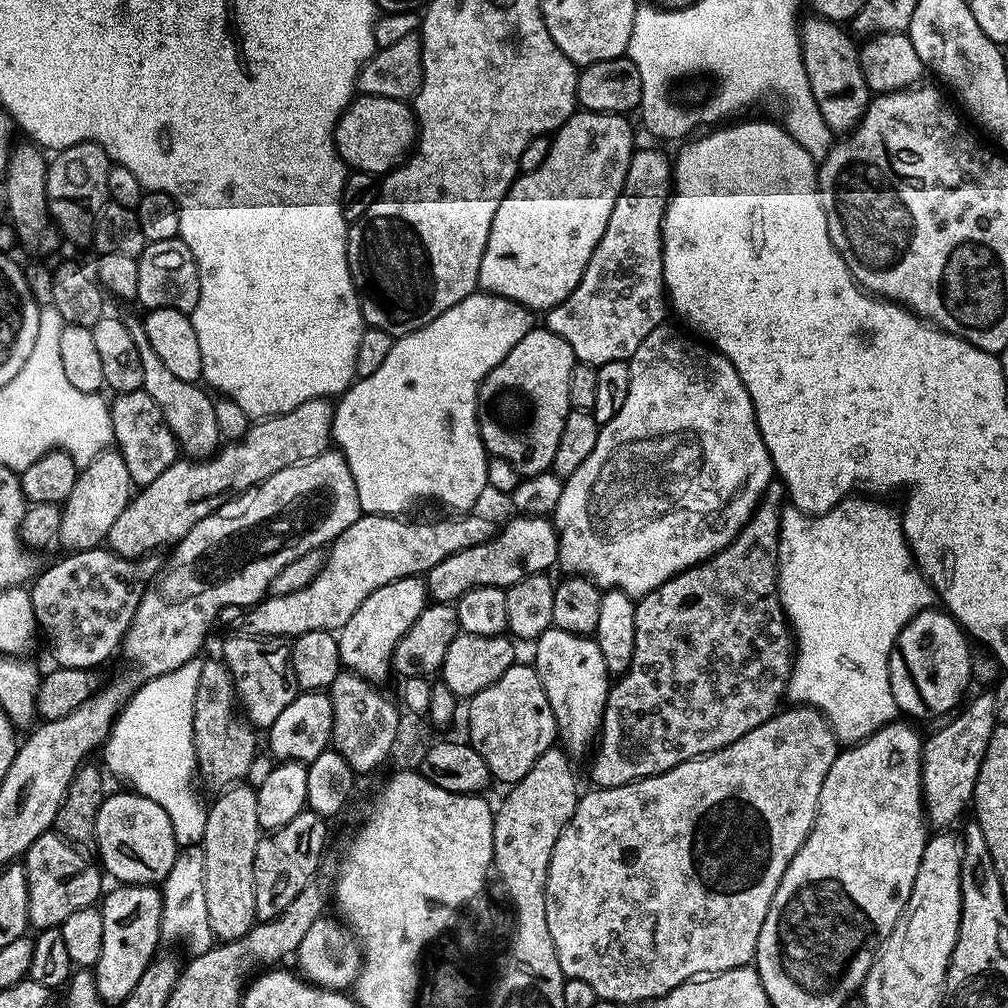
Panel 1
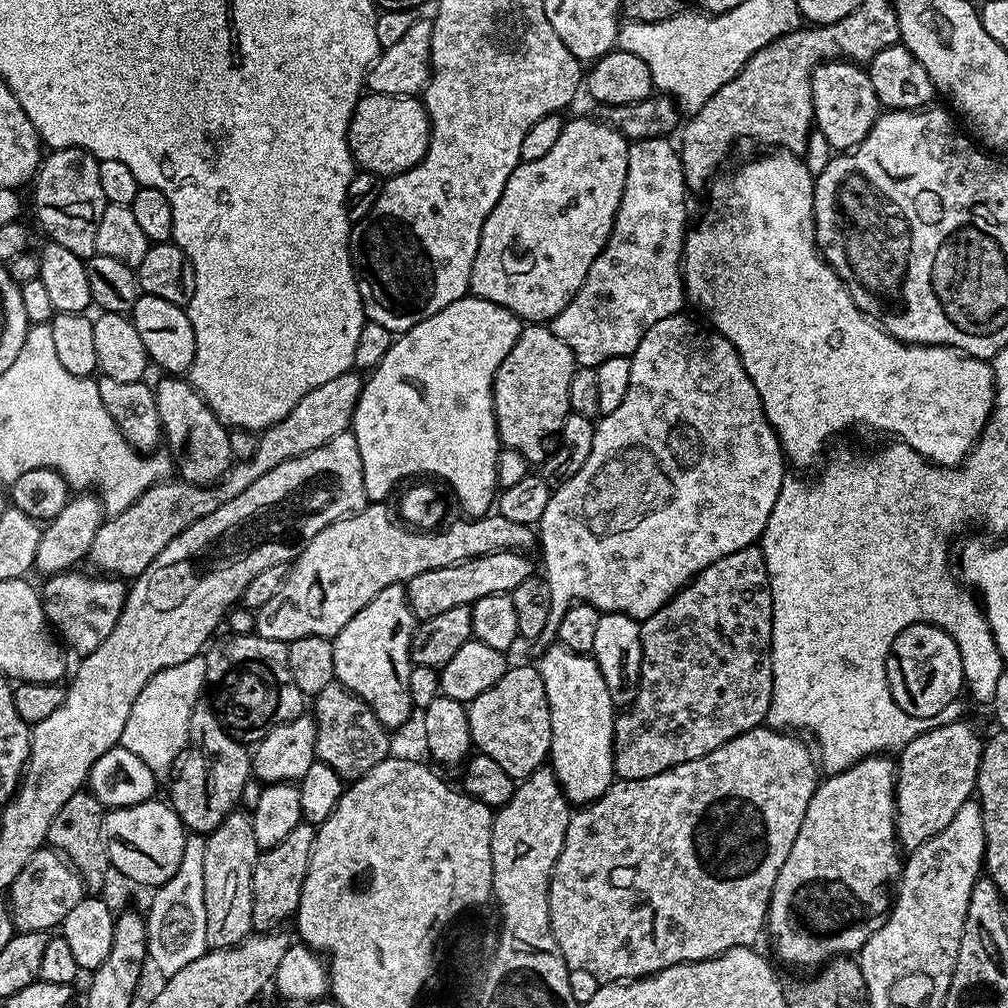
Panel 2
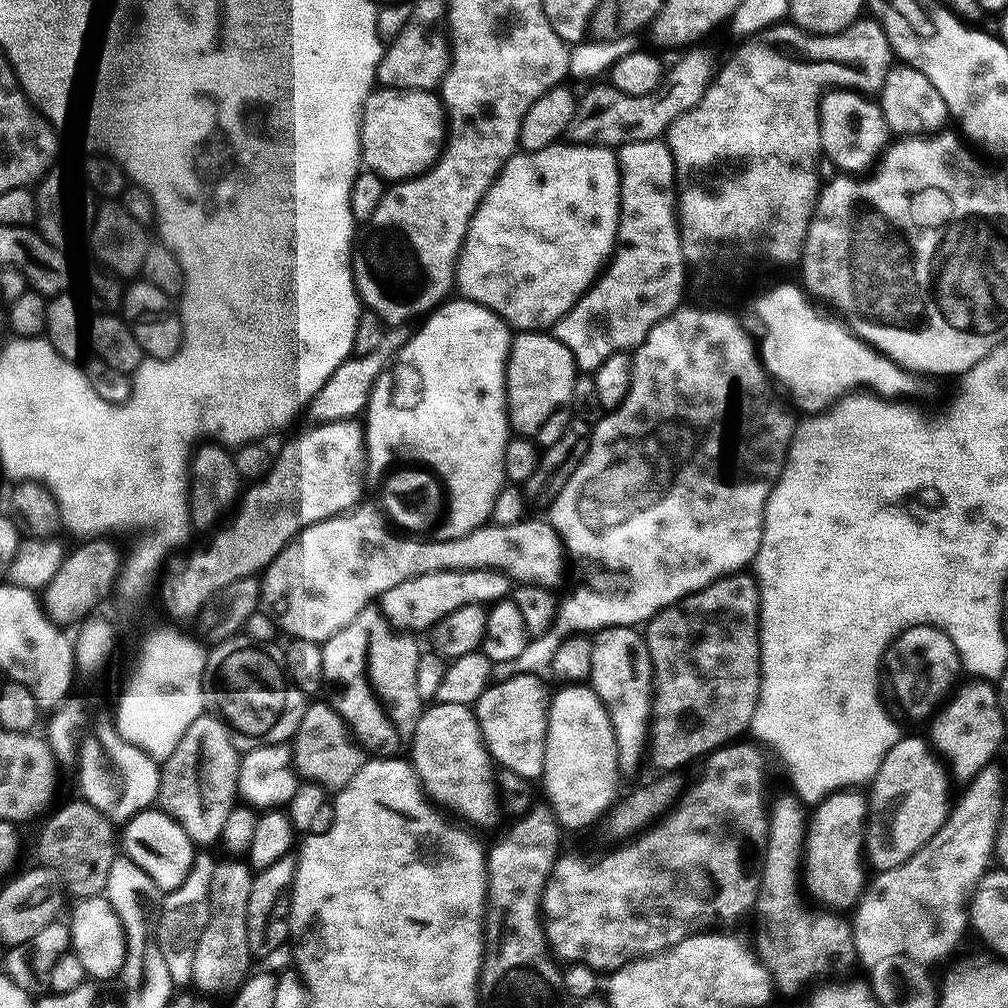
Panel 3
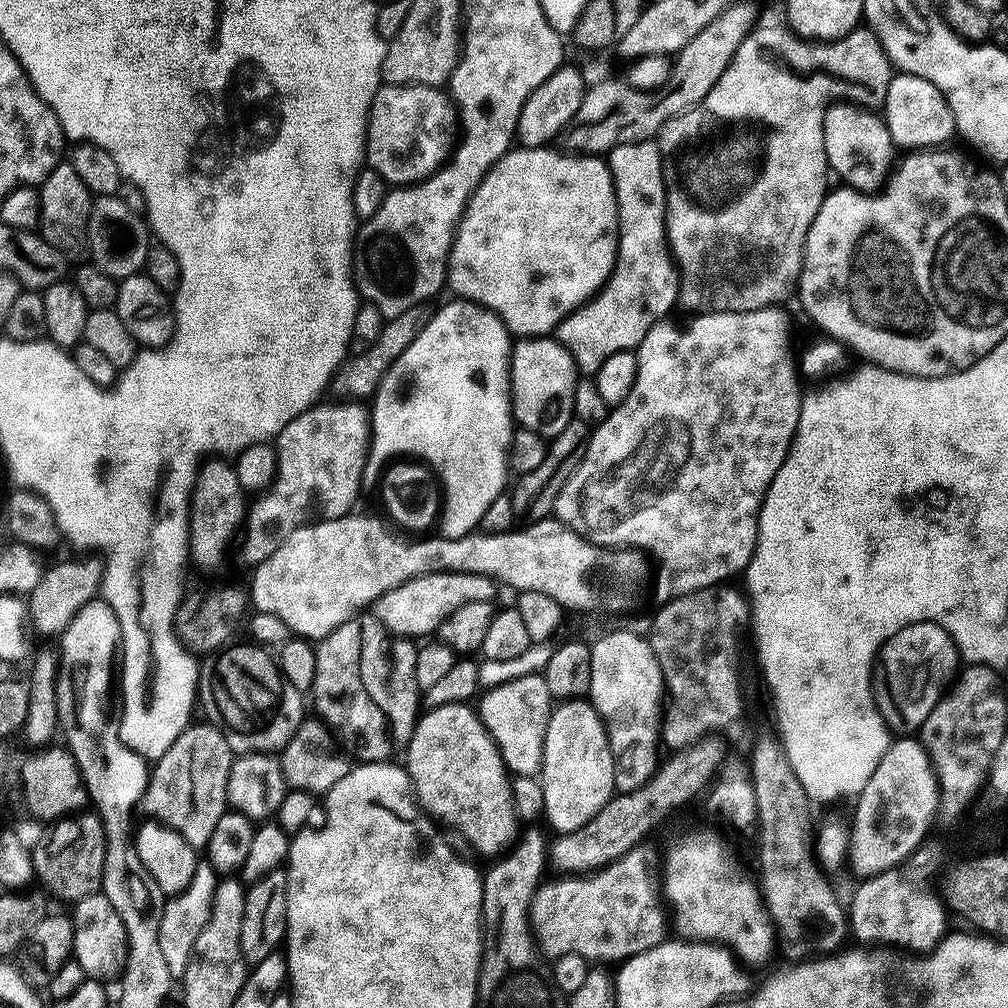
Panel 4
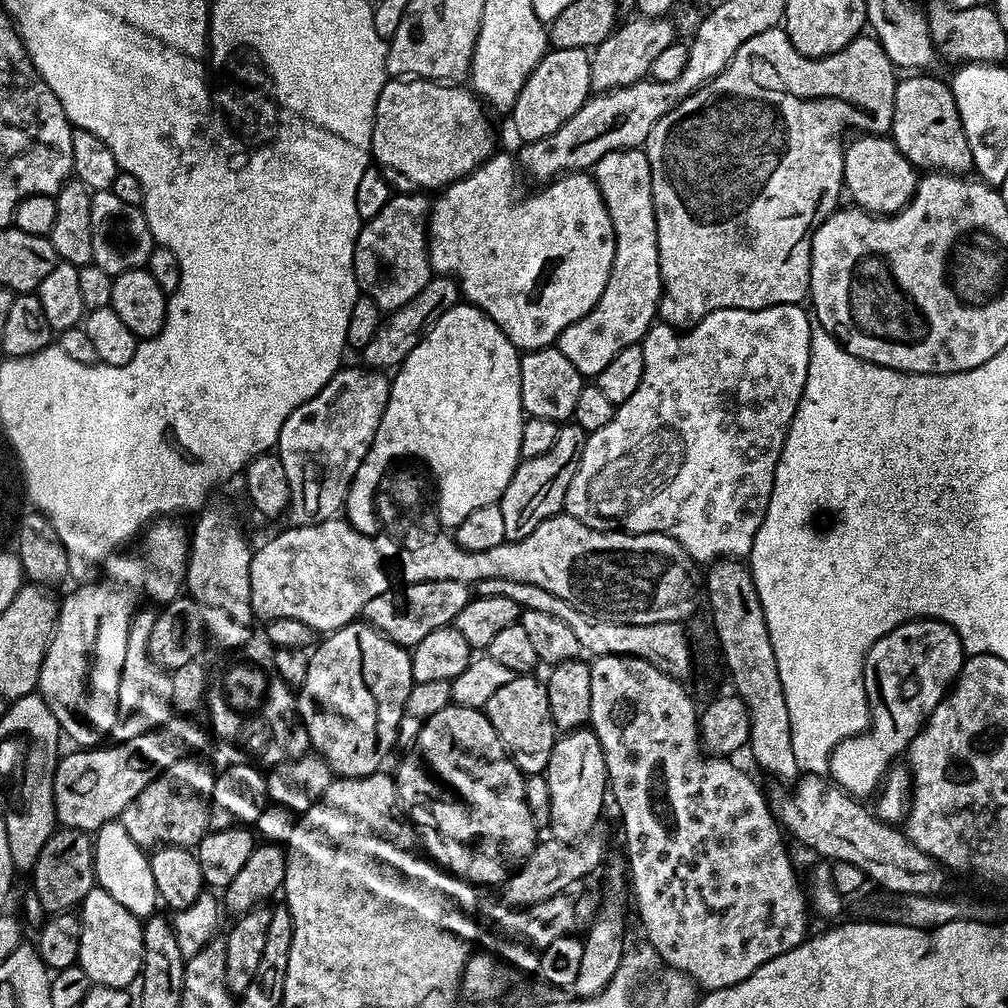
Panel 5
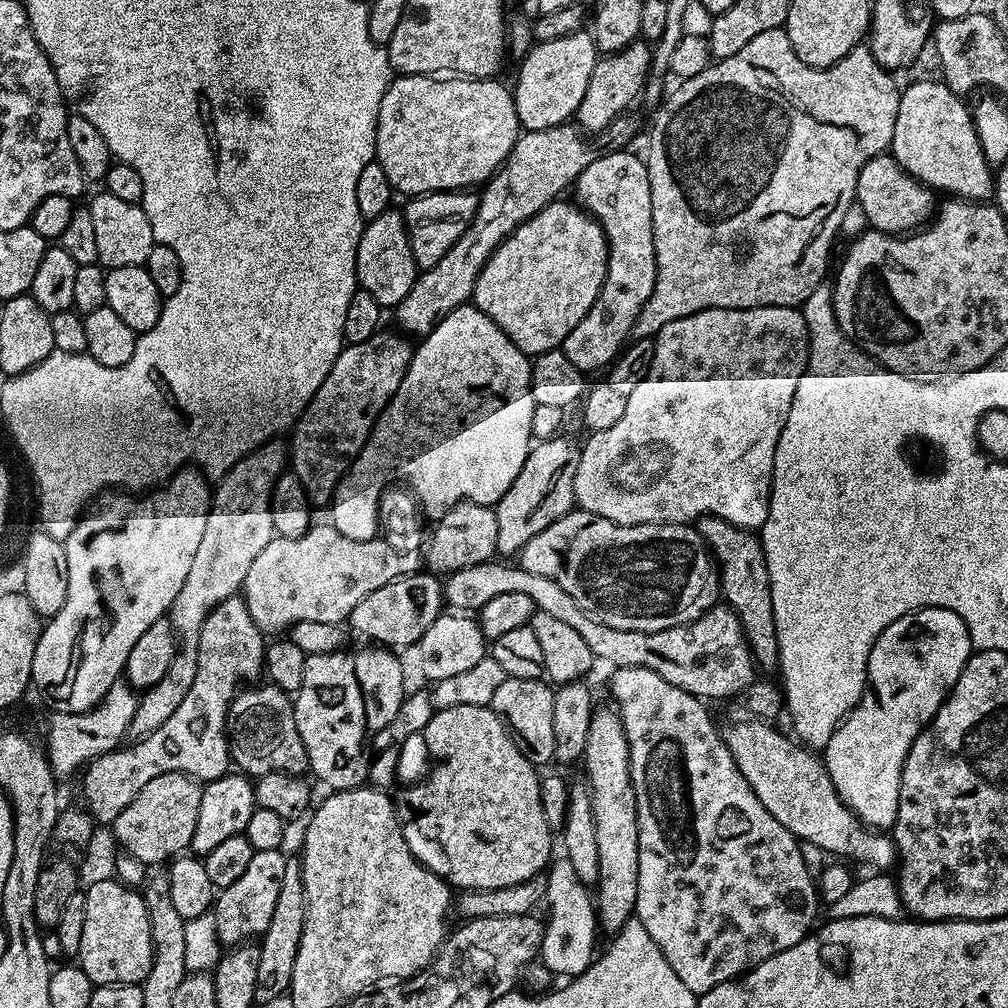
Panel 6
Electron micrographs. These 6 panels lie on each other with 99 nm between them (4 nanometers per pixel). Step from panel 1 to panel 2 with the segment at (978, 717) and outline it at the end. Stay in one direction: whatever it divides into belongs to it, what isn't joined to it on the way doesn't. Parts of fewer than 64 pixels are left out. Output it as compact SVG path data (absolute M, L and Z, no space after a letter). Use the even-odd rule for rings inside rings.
M962 721L953 724L940 724L929 732L917 731L916 736L899 749L900 760L896 766L896 839L899 847L911 850L923 844L924 840L934 838L940 831L946 830L962 804L973 799L976 792L976 775L980 769L980 759L984 753L984 740L974 729Z

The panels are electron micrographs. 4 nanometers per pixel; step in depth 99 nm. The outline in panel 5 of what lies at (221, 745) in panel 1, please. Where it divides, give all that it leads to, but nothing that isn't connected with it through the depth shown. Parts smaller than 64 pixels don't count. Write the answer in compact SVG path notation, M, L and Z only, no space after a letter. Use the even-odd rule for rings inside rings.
M185 758L174 762L162 775L154 778L118 818L126 826L126 834L145 850L157 846L195 849L210 831L212 795L217 773L200 758Z

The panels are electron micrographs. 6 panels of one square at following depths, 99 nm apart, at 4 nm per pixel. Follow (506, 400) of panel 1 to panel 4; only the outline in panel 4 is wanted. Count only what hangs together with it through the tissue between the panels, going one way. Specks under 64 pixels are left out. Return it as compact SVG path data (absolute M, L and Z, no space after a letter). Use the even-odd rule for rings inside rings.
M520 338L512 345L510 357L512 377L512 415L521 428L530 428L542 437L556 436L574 419L574 390L578 379L576 363L572 355L555 338Z

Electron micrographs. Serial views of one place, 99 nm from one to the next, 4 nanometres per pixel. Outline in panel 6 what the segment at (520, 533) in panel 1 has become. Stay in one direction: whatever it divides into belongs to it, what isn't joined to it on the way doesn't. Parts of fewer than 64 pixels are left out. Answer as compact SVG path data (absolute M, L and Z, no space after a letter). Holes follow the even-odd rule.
M421 570L410 576L399 576L394 582L386 582L386 586L378 586L347 618L347 623L360 636L365 636L365 641L376 646L383 646L388 650L401 650L419 645L422 634L430 630L430 626L442 615L445 607L442 584L435 575Z

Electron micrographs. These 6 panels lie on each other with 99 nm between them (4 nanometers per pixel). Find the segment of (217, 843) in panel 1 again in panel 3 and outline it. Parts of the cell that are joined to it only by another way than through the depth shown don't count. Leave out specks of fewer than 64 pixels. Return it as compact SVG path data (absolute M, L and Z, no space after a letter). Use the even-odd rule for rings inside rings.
M221 859L210 874L208 921L194 950L192 971L192 984L202 988L200 990L206 994L220 992L223 988L231 989L249 971L248 963L253 963L254 960L246 938L246 905L250 903L250 886L254 872L243 859L240 860Z

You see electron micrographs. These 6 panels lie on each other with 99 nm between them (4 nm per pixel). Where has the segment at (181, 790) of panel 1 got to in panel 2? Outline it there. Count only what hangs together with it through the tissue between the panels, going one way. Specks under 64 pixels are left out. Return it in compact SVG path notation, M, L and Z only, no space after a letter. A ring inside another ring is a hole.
M199 655L162 670L138 694L137 701L126 719L119 747L142 758L154 774L161 774L179 761L188 742L188 727L193 706L201 699L200 691L206 688L206 662Z

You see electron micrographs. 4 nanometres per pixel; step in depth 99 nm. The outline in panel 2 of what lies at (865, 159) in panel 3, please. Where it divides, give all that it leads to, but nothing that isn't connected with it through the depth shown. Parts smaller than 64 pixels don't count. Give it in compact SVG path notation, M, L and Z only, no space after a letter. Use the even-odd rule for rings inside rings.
M826 60L812 72L812 119L815 131L821 132L837 153L855 150L870 134L880 116L882 105L874 94L874 82L861 65L846 60Z

